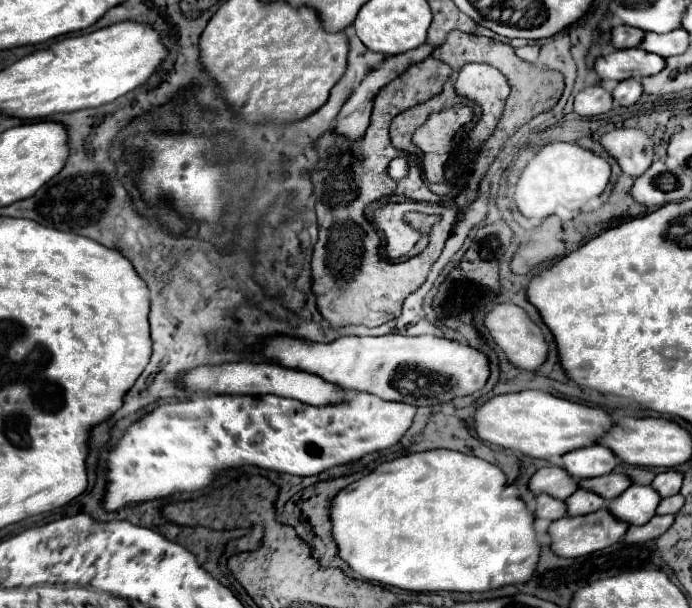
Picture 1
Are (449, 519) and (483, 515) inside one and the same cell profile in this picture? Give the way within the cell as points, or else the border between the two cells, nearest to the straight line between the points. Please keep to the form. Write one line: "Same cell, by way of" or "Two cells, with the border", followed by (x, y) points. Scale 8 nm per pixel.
Same cell, by way of (466, 510)

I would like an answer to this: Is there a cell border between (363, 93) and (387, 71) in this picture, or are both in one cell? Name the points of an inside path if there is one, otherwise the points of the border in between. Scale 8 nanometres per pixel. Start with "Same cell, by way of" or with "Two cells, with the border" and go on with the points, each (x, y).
Same cell, by way of (372, 83)

